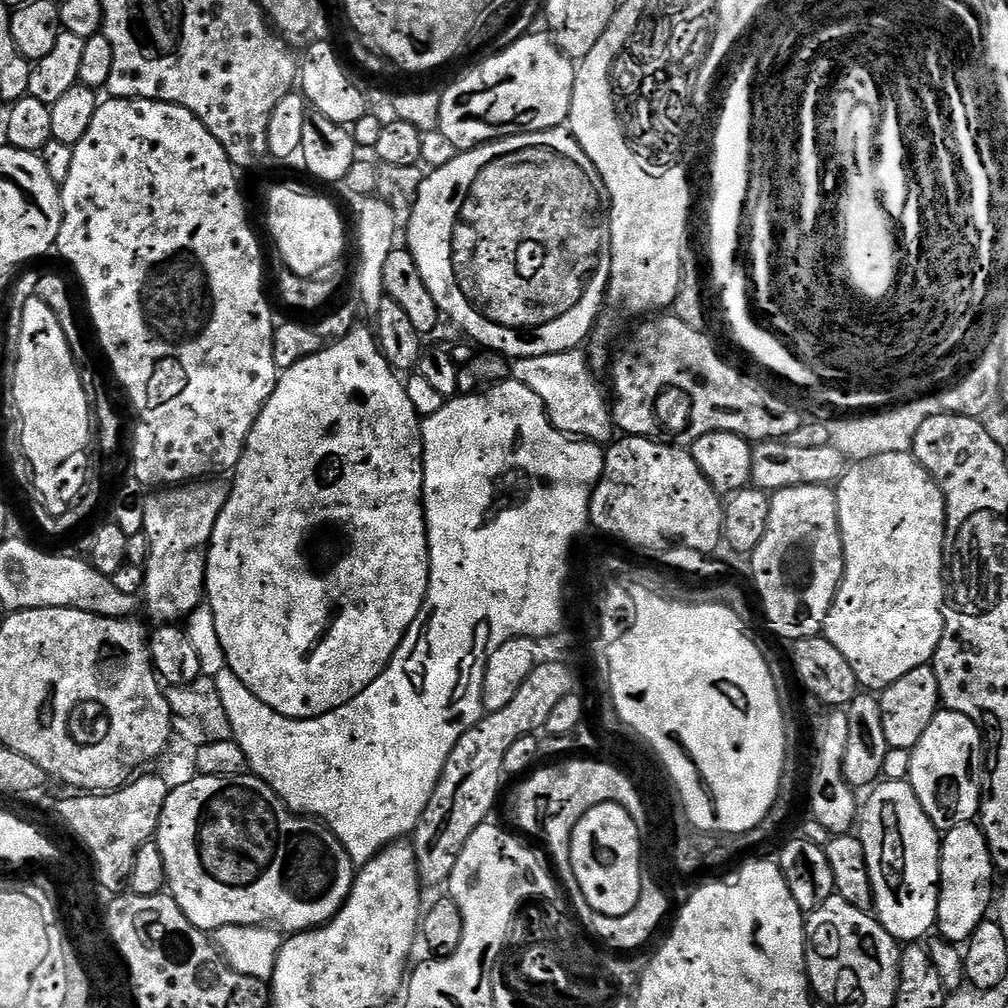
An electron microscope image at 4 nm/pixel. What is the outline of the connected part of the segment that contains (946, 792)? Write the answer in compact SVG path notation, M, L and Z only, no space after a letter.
M941 710L926 726L926 734L911 749L912 761L907 781L912 785L922 810L941 833L954 826L973 823L980 815L982 779L982 737L980 728L966 714Z

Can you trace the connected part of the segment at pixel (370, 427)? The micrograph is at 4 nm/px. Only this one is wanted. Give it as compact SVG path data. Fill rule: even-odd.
M357 327L351 336L344 336L341 340L329 343L327 346L315 352L310 358L302 358L294 366L283 369L279 373L274 390L270 398L262 406L262 410L257 414L254 426L250 430L248 440L244 443L244 453L239 462L236 463L234 475L230 480L230 491L226 506L221 510L218 522L214 526L214 534L211 542L208 543L208 569L204 575L204 590L206 593L206 604L212 609L214 623L217 627L218 642L221 643L222 650L225 651L225 662L227 671L233 672L240 679L240 684L252 696L257 696L268 712L277 712L286 718L295 720L312 720L316 716L326 714L335 708L341 708L346 702L350 702L374 678L378 678L386 670L386 666L394 658L402 638L410 630L410 626L418 618L420 607L424 605L424 599L428 593L428 579L430 578L430 554L428 553L428 527L424 521L424 447L420 437L420 425L422 418L414 410L414 405L410 403L410 394L406 394L404 380L398 375L395 368L388 364L387 358L380 350L380 345L374 337L371 327Z

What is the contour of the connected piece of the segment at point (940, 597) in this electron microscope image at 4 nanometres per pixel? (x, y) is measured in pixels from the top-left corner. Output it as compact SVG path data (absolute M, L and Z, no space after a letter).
M911 452L898 454L878 454L869 460L855 461L840 477L835 485L836 509L840 523L840 537L844 547L844 576L836 591L834 602L830 606L830 614L824 623L823 635L842 653L842 658L850 662L850 670L854 670L857 685L872 694L879 694L885 688L894 686L898 678L910 674L910 670L918 670L923 664L929 663L932 655L938 650L938 642L944 629L944 606L946 589L944 586L944 531L948 521L948 511L944 505L942 490L932 480L931 474L920 465Z

